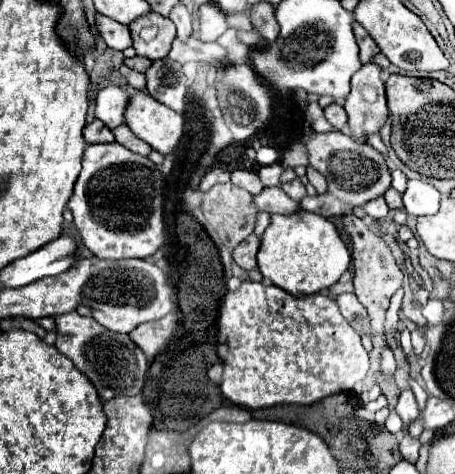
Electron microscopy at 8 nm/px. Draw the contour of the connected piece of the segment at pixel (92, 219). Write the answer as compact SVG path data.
M117 142L111 144L89 144L83 152L83 170L75 182L75 192L67 204L73 212L75 226L83 244L107 260L121 258L149 258L165 244L165 222L163 222L163 174L159 168L141 154L123 148Z

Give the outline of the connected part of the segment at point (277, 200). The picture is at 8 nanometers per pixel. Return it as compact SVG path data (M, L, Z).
M275 186L275 188L263 188L261 194L255 196L255 204L259 210L265 210L265 212L281 212L281 214L295 214L301 210L299 202L291 200L283 190L281 186Z

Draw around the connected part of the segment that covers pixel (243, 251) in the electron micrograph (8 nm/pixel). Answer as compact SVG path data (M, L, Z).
M251 234L249 238L245 238L243 242L239 242L233 250L233 260L245 268L245 270L253 270L257 268L257 252L259 252L259 236Z

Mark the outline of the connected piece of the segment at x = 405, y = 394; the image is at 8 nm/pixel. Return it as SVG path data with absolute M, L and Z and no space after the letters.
M411 388L401 392L399 402L397 402L397 414L401 416L403 424L411 424L419 416L419 406L417 406L417 400L415 400Z

